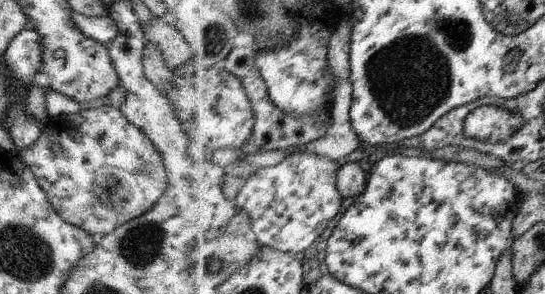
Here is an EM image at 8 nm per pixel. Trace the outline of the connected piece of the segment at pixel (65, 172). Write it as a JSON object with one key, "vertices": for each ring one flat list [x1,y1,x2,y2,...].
{"vertices":[[111,105,51,117,35,144,17,155,37,178,55,212,66,223,78,226,90,235,111,234,122,224,145,214,161,198,168,183,163,157,151,139,128,121,120,108]]}

